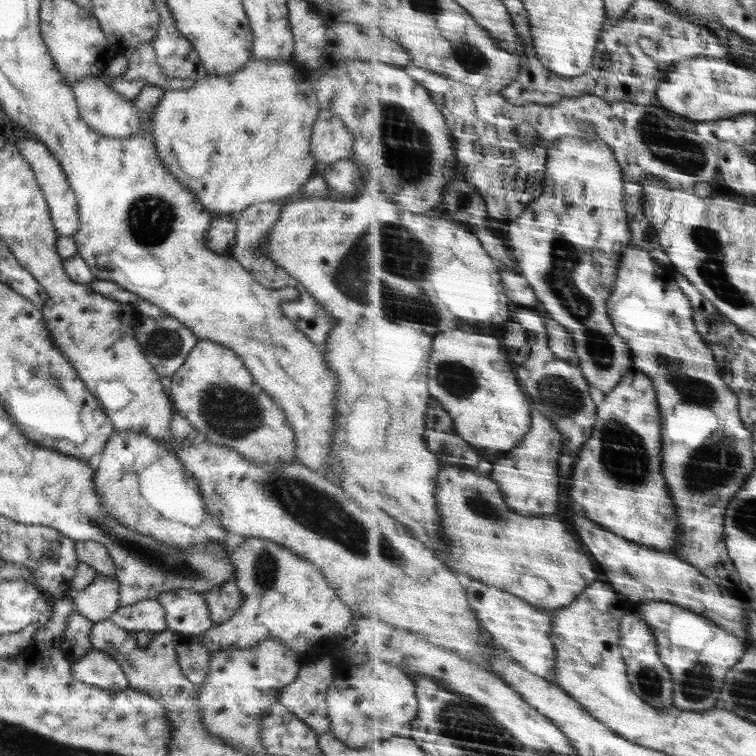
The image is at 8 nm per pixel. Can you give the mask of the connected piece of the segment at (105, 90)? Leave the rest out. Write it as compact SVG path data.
M88 75L80 81L74 81L71 90L75 96L80 118L88 126L101 135L126 139L138 135L140 131L140 112L134 106L134 101L126 100L120 92L114 92L112 80L105 75Z

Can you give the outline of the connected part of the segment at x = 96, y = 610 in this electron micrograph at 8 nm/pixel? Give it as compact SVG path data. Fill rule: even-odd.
M96 575L92 583L71 597L82 615L100 622L110 618L120 606L120 582L114 575Z

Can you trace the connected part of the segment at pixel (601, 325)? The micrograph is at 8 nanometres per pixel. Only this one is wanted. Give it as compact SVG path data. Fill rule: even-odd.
M566 136L560 139L560 144L551 147L547 173L544 194L536 202L528 204L524 214L512 224L509 236L512 244L509 246L538 298L548 308L546 311L553 318L556 316L556 320L574 334L580 366L586 378L595 389L605 394L612 392L622 382L635 362L632 347L614 326L611 309L608 308L609 298L613 296L616 280L620 276L622 256L628 246L634 244L630 216L624 208L626 172L614 150L600 137ZM594 280L612 284L610 288L594 288Z

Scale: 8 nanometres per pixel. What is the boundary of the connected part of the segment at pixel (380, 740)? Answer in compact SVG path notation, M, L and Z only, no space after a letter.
M363 662L360 667L351 668L351 674L342 683L330 683L327 690L327 712L330 719L330 731L346 747L364 748L368 744L384 744L386 740L398 736L404 726L408 728L419 713L418 686L402 668L388 662Z

